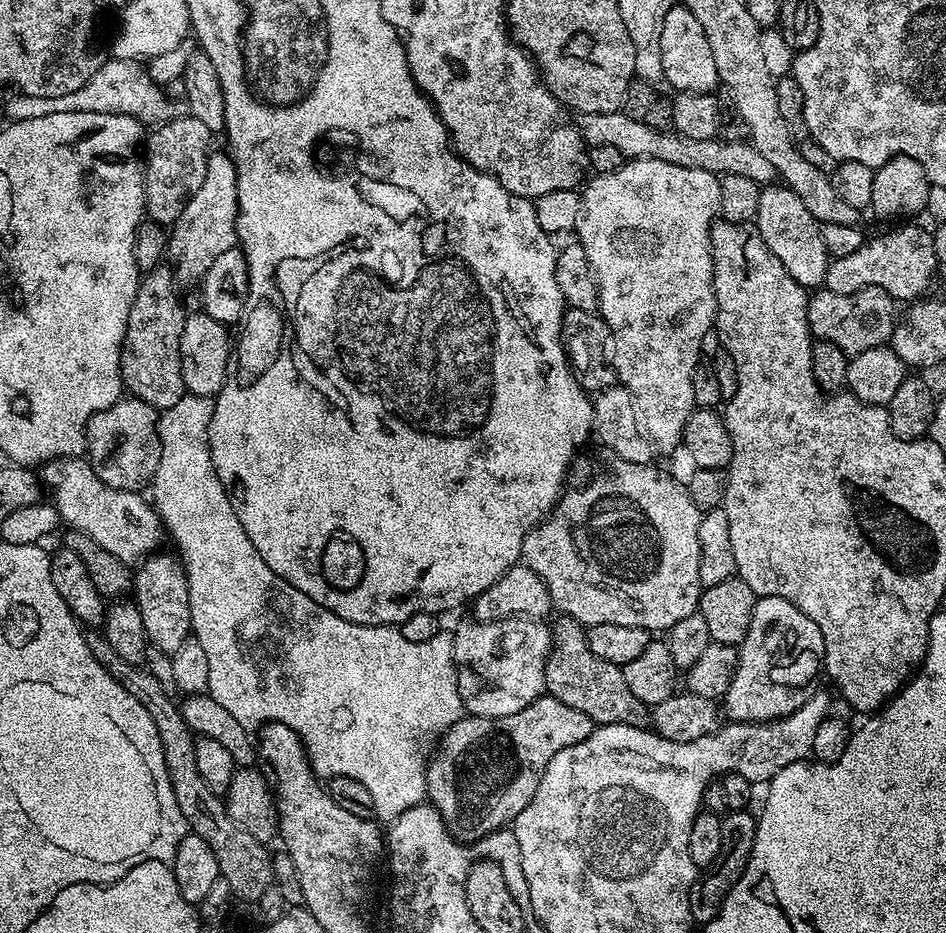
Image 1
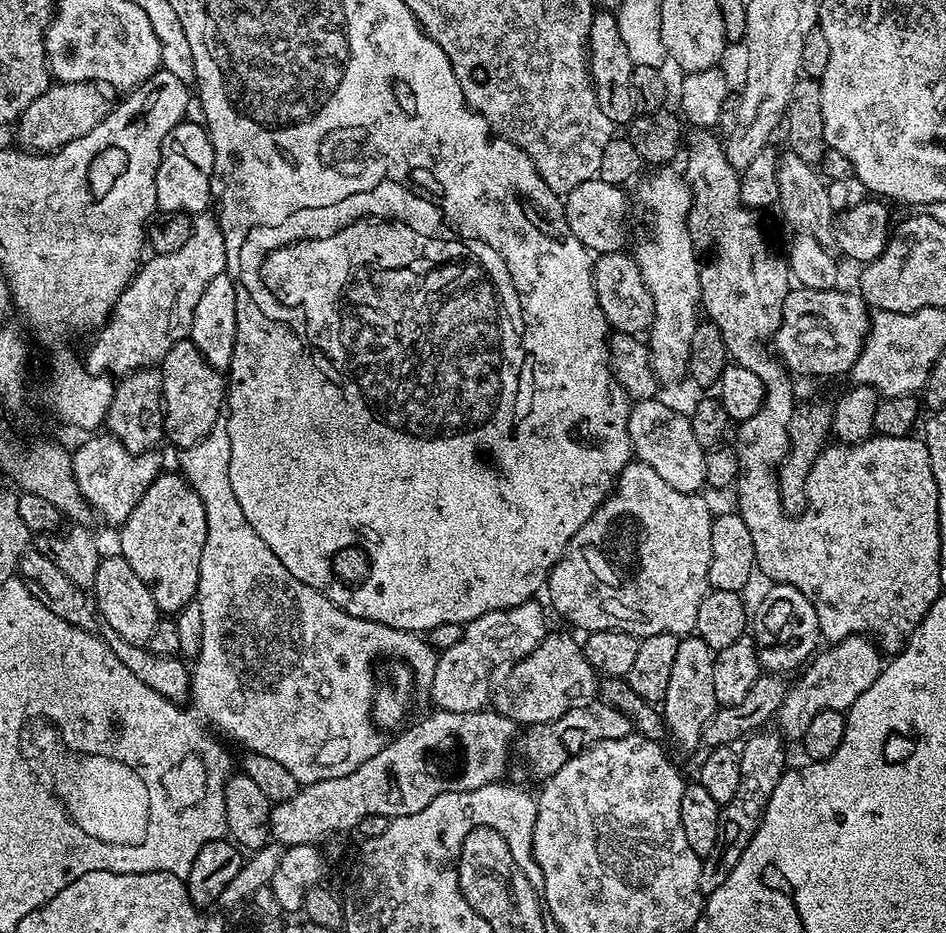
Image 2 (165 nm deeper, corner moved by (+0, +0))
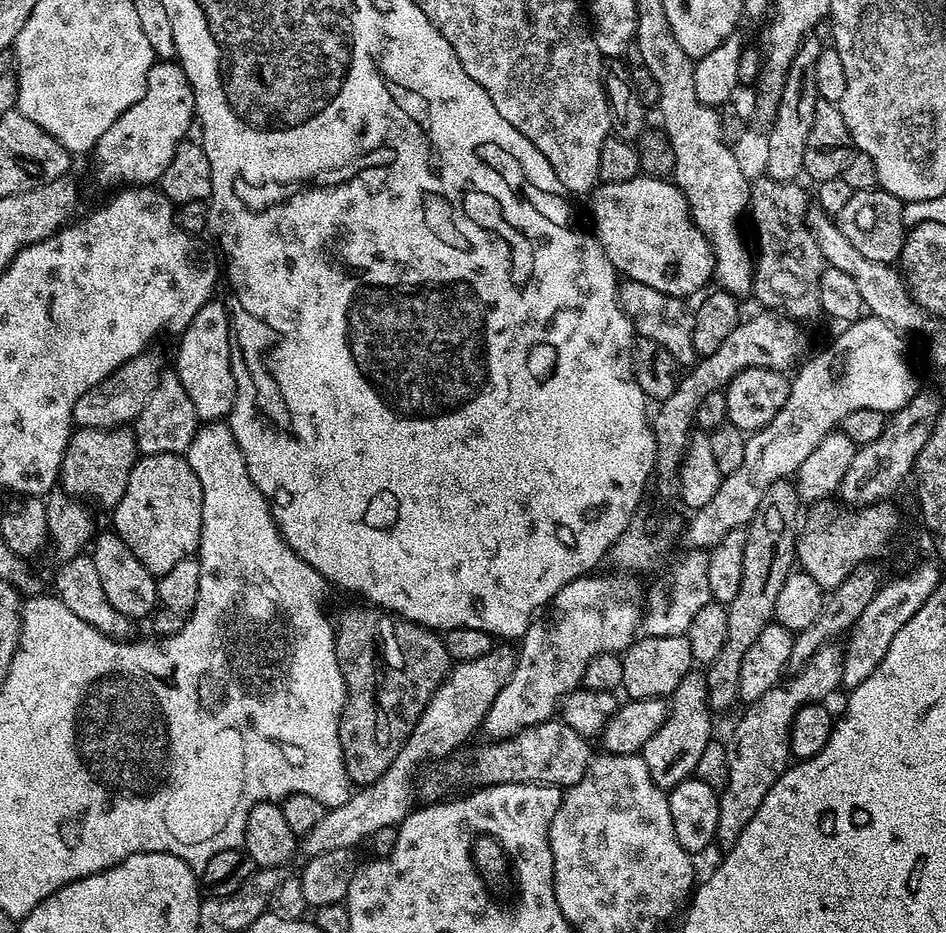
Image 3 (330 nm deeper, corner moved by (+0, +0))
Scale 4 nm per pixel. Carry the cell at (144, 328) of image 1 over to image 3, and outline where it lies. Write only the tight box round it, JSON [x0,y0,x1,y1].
[59,427,138,510]

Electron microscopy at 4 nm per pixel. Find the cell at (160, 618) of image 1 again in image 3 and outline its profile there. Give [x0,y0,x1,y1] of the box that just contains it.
[111,455,202,576]

